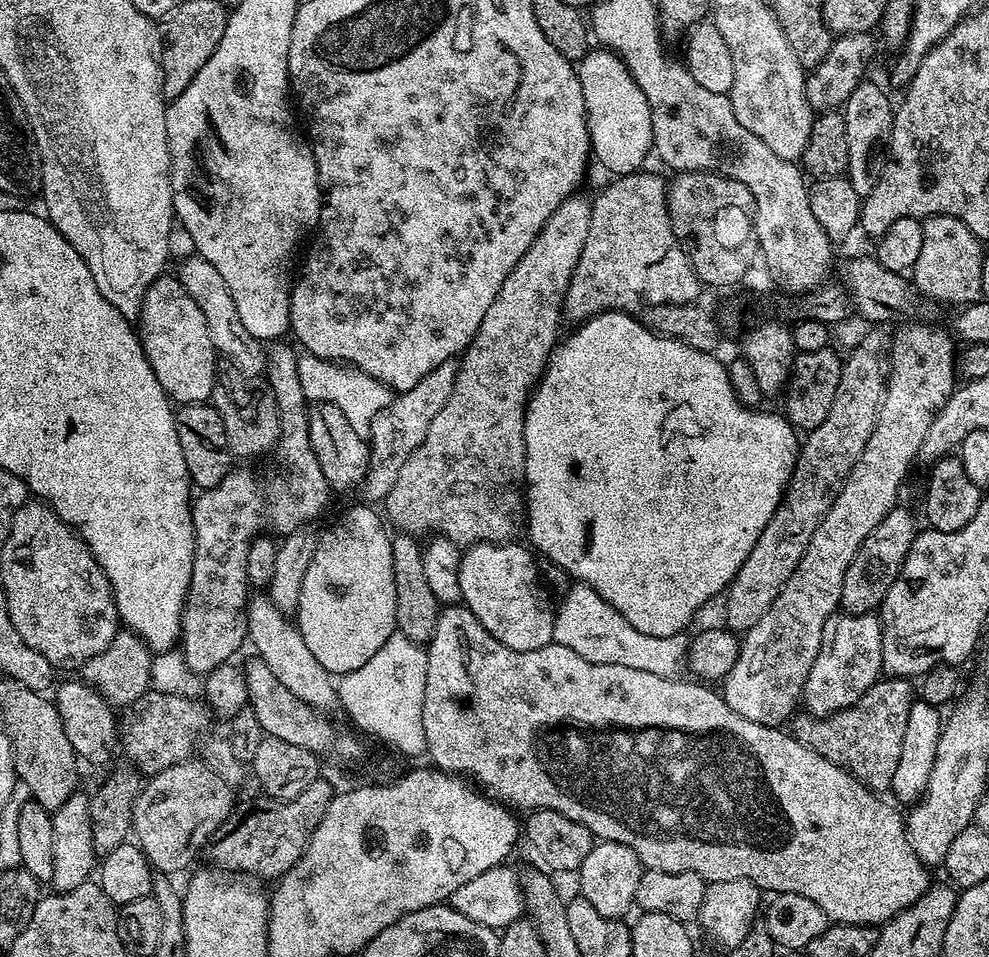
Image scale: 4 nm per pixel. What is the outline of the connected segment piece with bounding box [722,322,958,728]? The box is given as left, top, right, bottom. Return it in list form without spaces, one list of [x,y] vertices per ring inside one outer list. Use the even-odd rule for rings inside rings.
[[[928,322],[901,324],[904,325],[892,336],[892,365],[889,363],[886,368],[886,391],[880,401],[880,413],[876,416],[876,425],[858,462],[844,480],[844,488],[834,498],[830,510],[822,522],[818,522],[818,530],[814,530],[810,546],[802,554],[794,574],[790,574],[786,586],[782,586],[778,598],[774,598],[770,610],[766,610],[766,614],[762,614],[762,618],[758,618],[758,622],[754,622],[754,626],[743,633],[738,662],[734,662],[734,670],[730,670],[730,674],[722,681],[722,695],[730,710],[734,710],[734,714],[742,714],[742,718],[750,722],[774,728],[783,725],[783,720],[785,723],[797,711],[810,666],[814,666],[814,658],[818,658],[818,650],[822,646],[822,630],[840,608],[842,578],[846,578],[846,570],[850,570],[850,562],[854,562],[854,554],[858,554],[870,530],[874,530],[874,526],[886,518],[891,508],[897,507],[896,495],[912,463],[917,463],[922,440],[926,438],[930,424],[958,387],[957,341],[951,335],[948,337],[942,329],[931,328]]]

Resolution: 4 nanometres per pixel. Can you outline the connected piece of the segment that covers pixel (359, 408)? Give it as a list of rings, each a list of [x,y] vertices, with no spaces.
[[[311,354],[298,355],[298,378],[302,381],[302,394],[306,394],[310,402],[318,404],[330,402],[338,406],[338,410],[346,414],[350,426],[354,426],[354,430],[358,430],[358,434],[362,437],[368,436],[370,426],[374,422],[374,414],[385,408],[394,395],[391,388],[370,378],[362,370],[343,362],[323,360]]]

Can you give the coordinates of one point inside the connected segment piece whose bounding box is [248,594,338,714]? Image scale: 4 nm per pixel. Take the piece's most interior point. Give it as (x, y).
(279, 644)

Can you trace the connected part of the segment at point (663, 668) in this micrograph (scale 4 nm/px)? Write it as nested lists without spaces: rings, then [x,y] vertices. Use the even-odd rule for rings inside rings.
[[[576,582],[563,593],[564,600],[555,609],[553,641],[582,654],[586,662],[598,662],[610,666],[631,666],[633,670],[646,670],[646,674],[658,674],[669,678],[675,677],[679,668],[683,669],[688,655],[688,640],[683,635],[651,636],[634,630],[602,594],[590,586]]]

